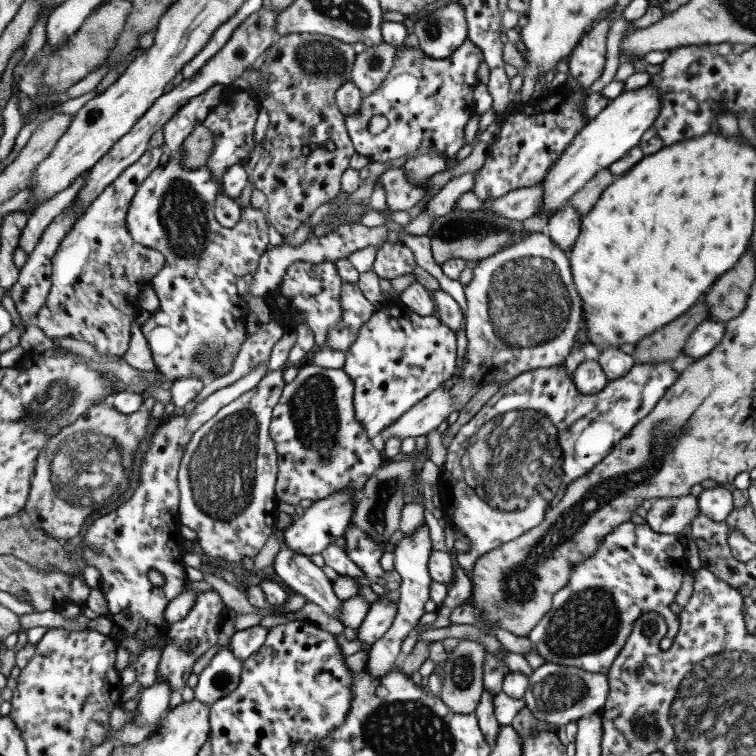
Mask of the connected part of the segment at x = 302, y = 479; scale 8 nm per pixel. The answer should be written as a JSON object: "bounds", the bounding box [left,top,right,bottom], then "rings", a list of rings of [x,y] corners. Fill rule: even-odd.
{"bounds":[269,363,382,506],"rings":[[[303,363],[298,366],[297,378],[285,384],[280,400],[274,406],[269,434],[275,443],[278,455],[278,472],[275,484],[277,500],[290,506],[298,506],[302,500],[312,502],[324,499],[348,487],[354,494],[364,488],[368,477],[380,467],[382,457],[364,431],[363,424],[356,420],[354,412],[354,383],[343,369],[322,368]]]}

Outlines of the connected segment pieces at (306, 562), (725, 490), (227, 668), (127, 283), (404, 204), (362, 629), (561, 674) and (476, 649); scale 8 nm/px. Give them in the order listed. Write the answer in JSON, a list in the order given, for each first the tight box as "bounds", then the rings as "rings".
[{"bounds":[273,546,342,618],"rings":[[[282,546],[273,567],[282,582],[294,593],[304,595],[308,602],[318,604],[334,618],[340,614],[342,600],[334,593],[333,581],[324,574],[322,567],[312,563],[309,556]]]},{"bounds":[697,486,734,522],"rings":[[[728,486],[703,489],[697,498],[700,514],[716,522],[724,520],[734,507],[732,489]]]},{"bounds":[195,646,243,704],"rings":[[[228,646],[220,648],[198,675],[195,698],[212,704],[230,694],[240,683],[242,667],[243,661]]]},{"bounds":[35,143,170,355],"rings":[[[166,143],[146,149],[146,152],[134,164],[123,170],[122,174],[86,208],[84,214],[74,222],[72,229],[62,239],[61,245],[52,258],[50,292],[37,313],[35,321],[46,337],[72,338],[88,342],[95,346],[102,355],[122,355],[128,351],[131,326],[140,312],[139,297],[150,280],[164,268],[164,255],[160,251],[148,249],[134,242],[126,226],[126,215],[138,185],[142,184],[142,181],[160,166],[162,154],[169,153],[169,151],[170,147]]]},{"bounds":[380,167,428,211],"rings":[[[403,167],[387,169],[380,176],[380,184],[386,192],[387,208],[391,211],[408,211],[424,198],[428,181],[414,185],[408,181]]]},{"bounds":[350,597,397,646],"rings":[[[382,597],[374,601],[364,617],[364,622],[355,630],[350,631],[350,638],[372,646],[390,628],[397,614],[397,604]]]},{"bounds":[524,662,610,726],"rings":[[[545,662],[528,677],[530,688],[524,694],[525,706],[534,713],[534,717],[566,726],[579,718],[599,714],[608,700],[610,692],[608,675],[592,673],[584,669]]]},{"bounds":[440,638,486,714],"rings":[[[460,638],[457,647],[448,654],[447,663],[440,672],[443,679],[440,700],[456,714],[472,714],[482,698],[484,655],[486,650],[480,642],[466,638]]]}]

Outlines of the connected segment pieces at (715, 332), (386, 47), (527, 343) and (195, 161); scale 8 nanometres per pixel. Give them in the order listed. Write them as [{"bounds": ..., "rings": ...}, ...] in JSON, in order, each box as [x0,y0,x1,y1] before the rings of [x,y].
[{"bounds":[682,318,727,360],"rings":[[[708,318],[703,324],[700,324],[687,341],[682,353],[688,354],[696,360],[706,356],[708,352],[714,351],[718,344],[722,343],[727,327],[725,322],[715,322]]]},{"bounds":[351,42,396,97],"rings":[[[384,42],[378,46],[366,46],[366,49],[357,54],[354,66],[351,72],[351,81],[361,90],[361,96],[368,97],[374,90],[378,90],[388,76],[388,72],[393,66],[393,60],[396,55],[396,47]]]},{"bounds":[380,231,583,441],"rings":[[[546,231],[532,233],[513,246],[476,261],[471,283],[465,286],[465,300],[467,304],[463,330],[468,339],[468,346],[462,360],[460,376],[452,377],[454,383],[451,388],[442,386],[434,389],[392,424],[388,424],[389,428],[380,434],[383,441],[388,441],[388,438],[394,435],[401,440],[408,437],[427,437],[434,429],[438,429],[452,412],[462,410],[472,400],[472,396],[484,386],[507,383],[523,373],[563,364],[572,350],[583,322],[581,299],[573,282],[569,256],[550,239]]]},{"bounds":[182,124,215,168],"rings":[[[203,124],[194,130],[182,141],[182,166],[184,168],[200,168],[208,162],[208,157],[214,149],[215,136]]]}]

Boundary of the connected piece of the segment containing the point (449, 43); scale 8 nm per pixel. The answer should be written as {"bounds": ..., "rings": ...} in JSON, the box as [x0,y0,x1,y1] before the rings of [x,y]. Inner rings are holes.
{"bounds":[413,2,468,60],"rings":[[[452,2],[414,21],[413,32],[418,36],[419,49],[440,60],[448,58],[468,39],[466,12],[460,2]]]}

